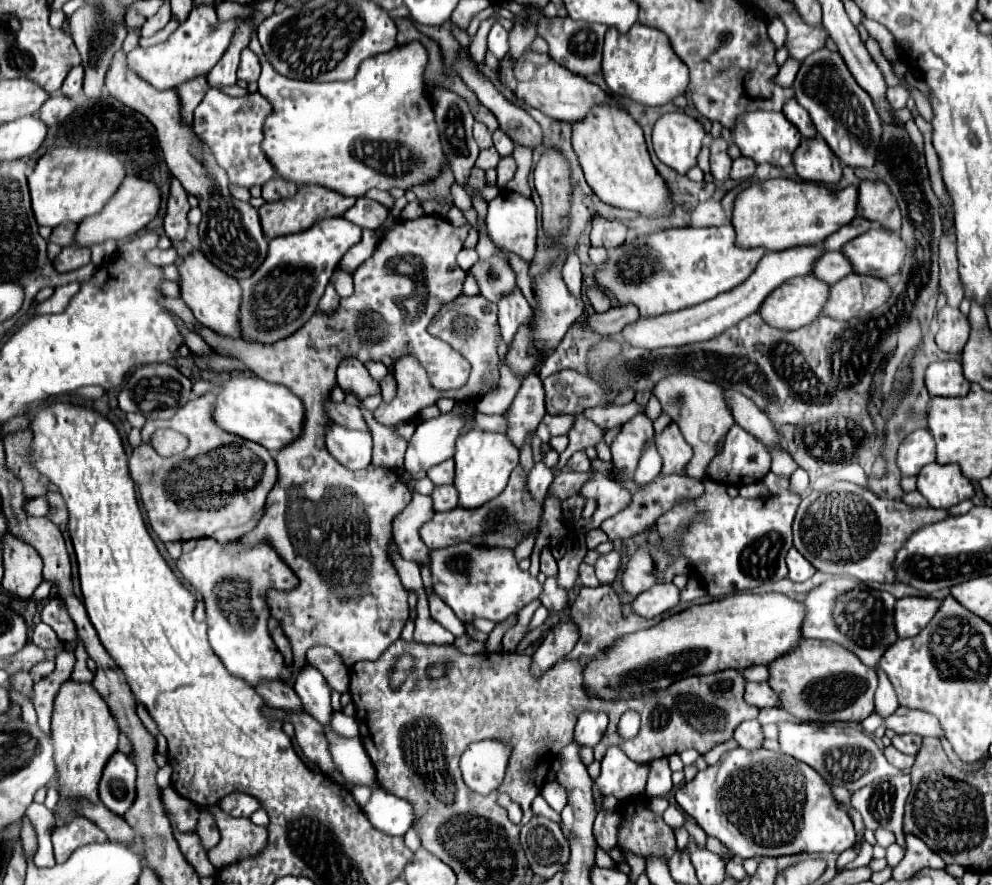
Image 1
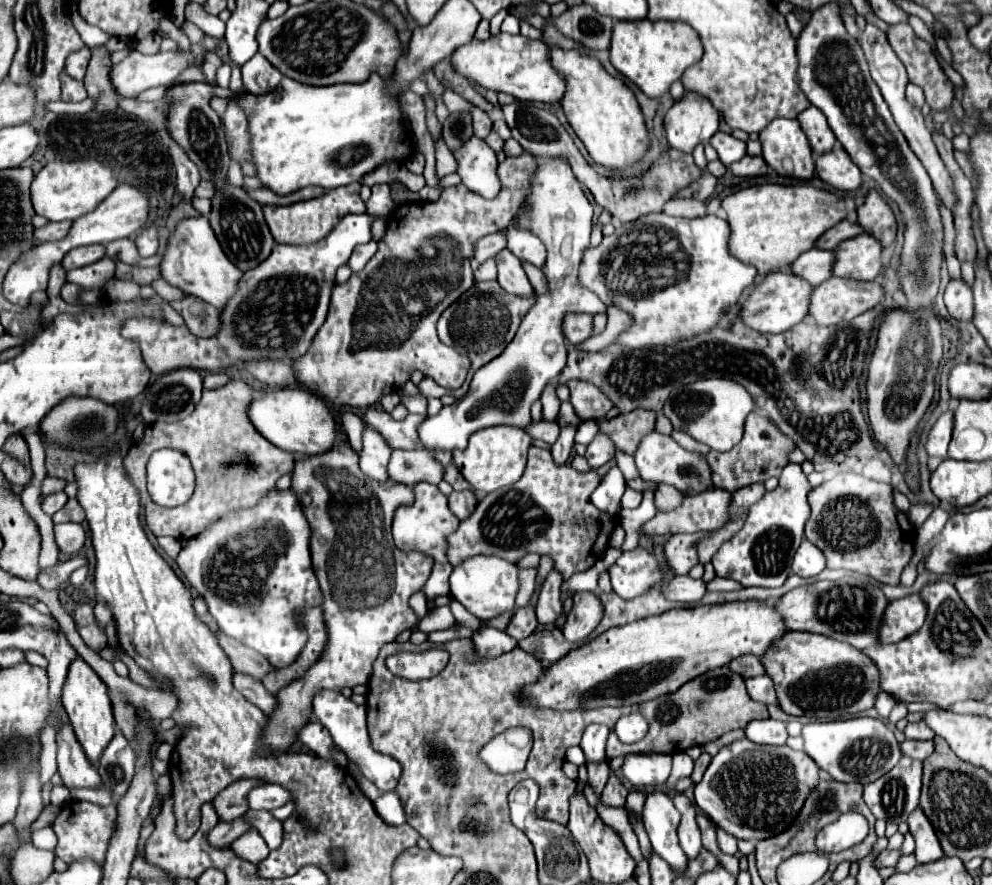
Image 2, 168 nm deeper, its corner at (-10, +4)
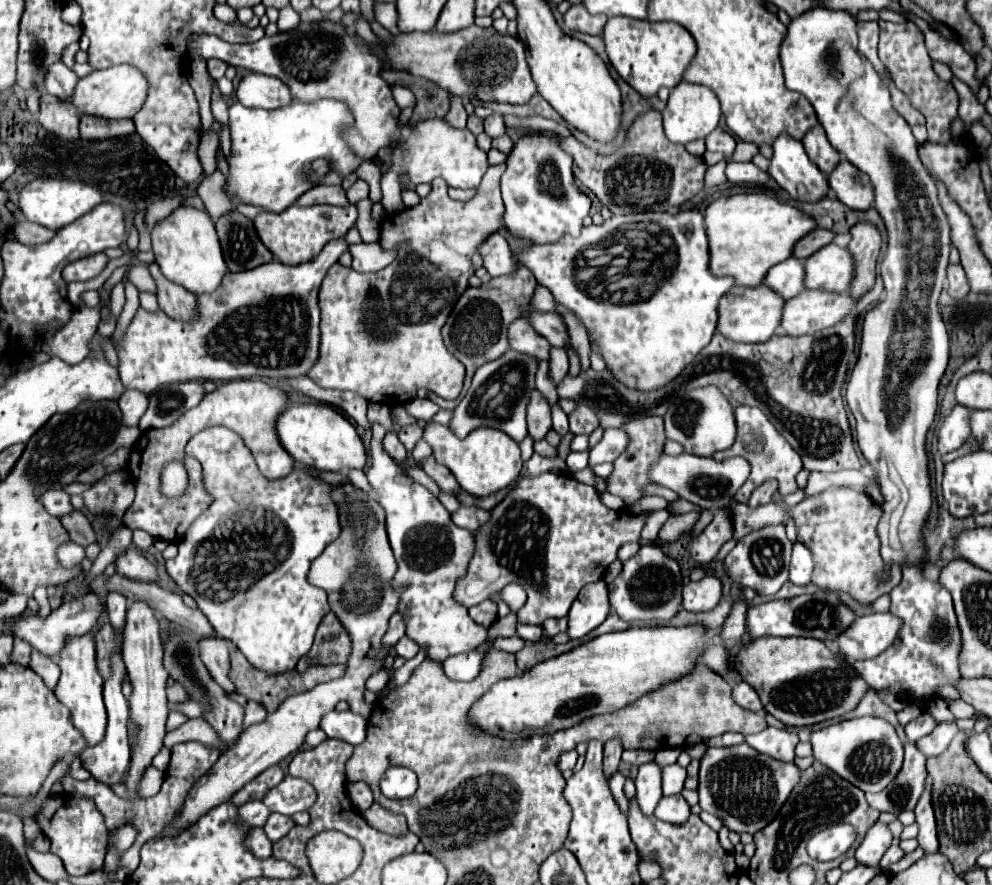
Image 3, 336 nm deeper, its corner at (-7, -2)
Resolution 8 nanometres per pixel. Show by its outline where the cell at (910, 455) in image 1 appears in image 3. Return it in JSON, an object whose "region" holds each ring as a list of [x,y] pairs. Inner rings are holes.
{"region":[[[960,404],[946,416],[940,432],[938,432],[938,450],[940,454],[948,454],[958,450],[966,436],[970,436],[970,408],[962,408]]]}

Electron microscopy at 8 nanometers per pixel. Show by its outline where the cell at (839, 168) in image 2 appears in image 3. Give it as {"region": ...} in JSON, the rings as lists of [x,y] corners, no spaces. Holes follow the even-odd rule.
{"region":[[[846,158],[828,174],[830,188],[836,192],[840,202],[854,210],[868,210],[874,204],[874,186],[864,172],[858,172]]]}

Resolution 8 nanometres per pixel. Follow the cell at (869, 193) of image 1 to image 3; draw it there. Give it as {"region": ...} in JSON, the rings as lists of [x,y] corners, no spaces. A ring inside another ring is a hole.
{"region":[[[860,222],[850,230],[852,240],[846,250],[852,254],[854,260],[854,280],[848,288],[848,294],[854,300],[860,300],[872,286],[876,278],[876,260],[880,254],[880,232],[870,222]]]}

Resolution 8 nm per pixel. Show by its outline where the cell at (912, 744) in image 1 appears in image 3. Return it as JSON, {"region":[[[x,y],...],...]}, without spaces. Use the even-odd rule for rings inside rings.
{"region":[[[922,712],[916,720],[910,720],[904,728],[906,728],[906,736],[908,736],[908,740],[912,740],[912,742],[916,742],[916,740],[920,740],[922,736],[926,736],[926,734],[930,734],[934,728],[936,728],[936,720],[928,714],[928,712]]]}

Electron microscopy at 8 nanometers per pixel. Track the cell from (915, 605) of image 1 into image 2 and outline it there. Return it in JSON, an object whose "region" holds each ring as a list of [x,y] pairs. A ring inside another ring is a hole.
{"region":[[[911,594],[893,600],[883,616],[885,618],[879,630],[881,644],[893,644],[915,634],[921,628],[921,624],[927,618],[927,606],[919,594]]]}

